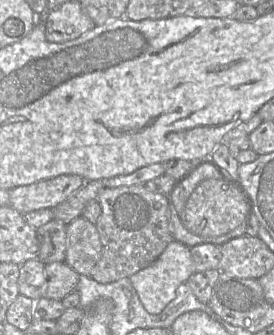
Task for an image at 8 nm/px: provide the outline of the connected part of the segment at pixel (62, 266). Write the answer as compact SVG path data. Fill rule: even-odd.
M66 262L45 264L46 284L44 297L61 300L74 291L79 283L80 274Z

